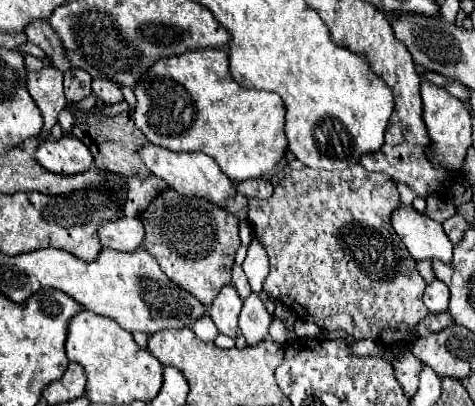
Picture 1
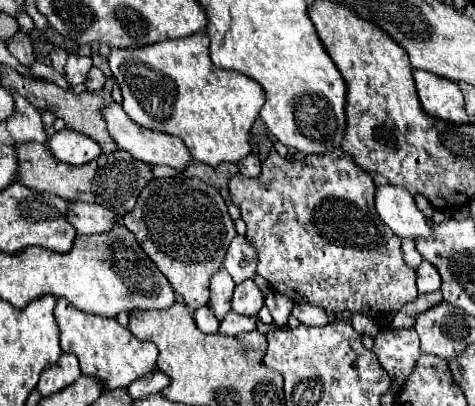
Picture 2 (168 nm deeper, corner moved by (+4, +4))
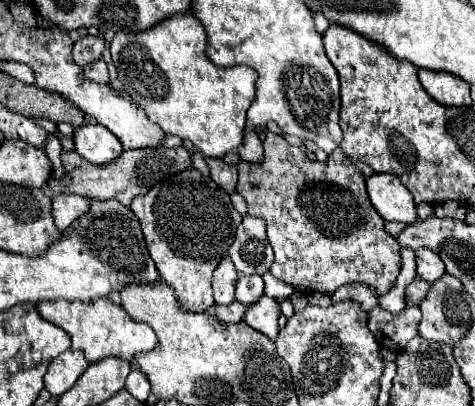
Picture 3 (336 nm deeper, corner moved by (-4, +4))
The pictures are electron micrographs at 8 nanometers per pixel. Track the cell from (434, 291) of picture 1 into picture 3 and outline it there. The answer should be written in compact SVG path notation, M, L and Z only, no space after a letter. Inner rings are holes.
M430 248L416 250L416 274L426 282L436 282L444 274L444 262Z

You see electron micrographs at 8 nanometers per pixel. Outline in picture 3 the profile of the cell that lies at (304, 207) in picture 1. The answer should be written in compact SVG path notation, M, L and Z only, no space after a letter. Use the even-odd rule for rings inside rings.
M268 132L266 134L266 140L264 140L264 158L262 162L258 164L252 164L252 162L238 162L238 186L236 186L236 192L240 192L248 204L248 214L254 214L254 216L260 216L266 220L266 228L268 228L268 242L274 250L274 262L270 266L270 272L286 282L286 284L292 284L292 286L298 286L300 292L304 294L310 294L310 292L334 292L338 286L344 286L344 284L350 284L350 282L366 282L370 286L374 286L380 294L386 294L394 282L396 282L396 276L400 272L400 246L396 244L396 240L384 230L384 220L382 216L376 216L376 210L372 208L370 200L368 200L368 194L364 192L364 174L350 162L348 156L344 156L344 152L340 152L340 148L336 148L332 154L328 154L328 160L326 162L318 162L318 160L312 160L304 150L296 148L296 146L290 146L282 136L278 134L272 134Z

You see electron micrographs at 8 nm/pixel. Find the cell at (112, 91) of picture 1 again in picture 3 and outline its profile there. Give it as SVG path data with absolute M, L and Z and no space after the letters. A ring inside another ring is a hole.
M102 58L100 60L94 60L92 64L88 64L84 68L84 76L88 80L98 82L98 84L108 84L108 66L106 66L106 62Z

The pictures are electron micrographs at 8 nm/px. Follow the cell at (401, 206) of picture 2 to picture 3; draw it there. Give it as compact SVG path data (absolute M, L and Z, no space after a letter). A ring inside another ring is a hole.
M374 172L366 178L366 192L372 206L384 220L396 220L404 224L416 222L416 204L398 176Z

